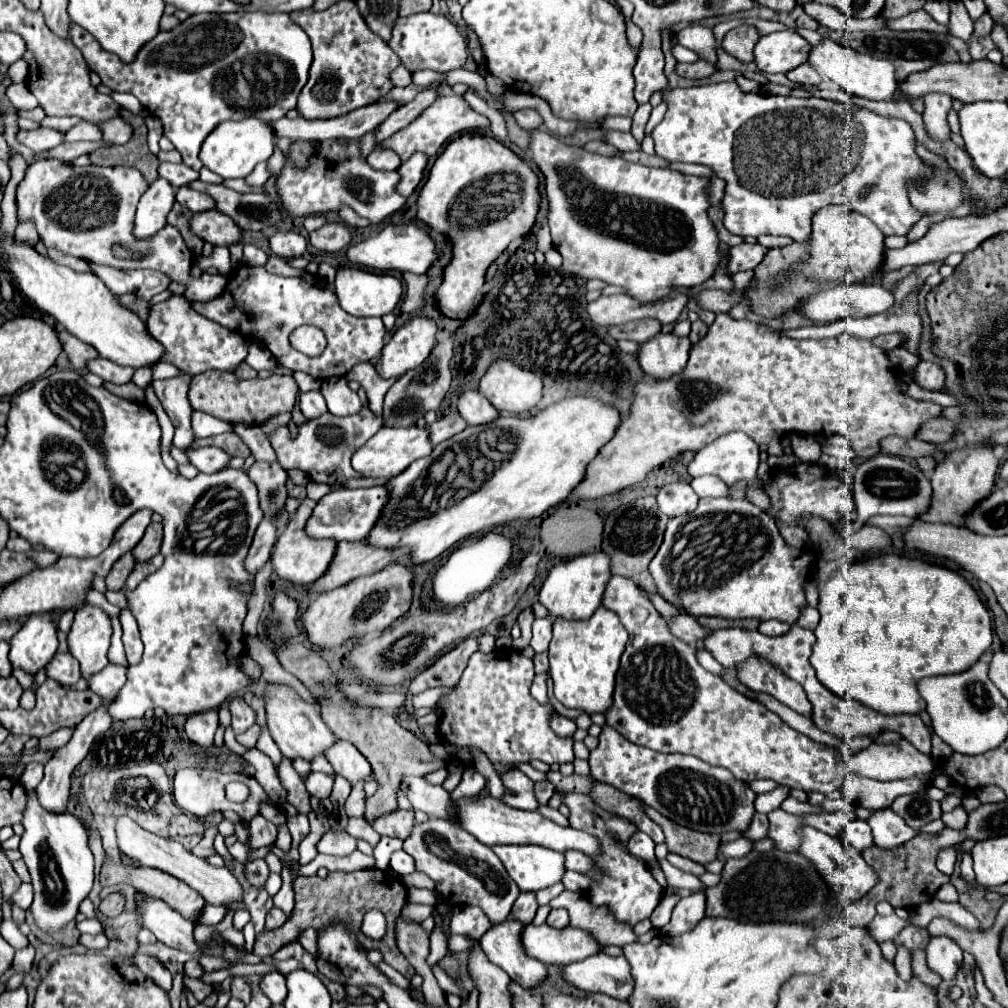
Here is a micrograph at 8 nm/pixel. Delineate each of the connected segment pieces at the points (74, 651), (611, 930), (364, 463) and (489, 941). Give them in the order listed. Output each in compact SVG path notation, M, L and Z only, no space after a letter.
M84 604L76 612L76 620L68 634L70 654L80 662L82 676L88 678L90 672L98 672L108 664L112 624L110 616L98 608Z
M564 890L550 902L552 908L566 908L570 914L570 926L590 932L600 945L624 946L634 942L634 932L612 918L606 908L596 908L584 894Z
M412 424L410 428L382 428L362 448L358 448L358 452L354 452L352 466L354 470L372 478L396 476L404 472L404 468L410 466L414 460L428 456L432 450L434 446L430 442L430 430L426 426L418 428L416 424Z
M504 920L480 938L480 946L488 960L500 966L510 980L522 988L538 988L548 980L548 968L546 964L538 964L538 960L526 960L526 956L522 956L518 948L518 928L524 926L516 924L516 920Z

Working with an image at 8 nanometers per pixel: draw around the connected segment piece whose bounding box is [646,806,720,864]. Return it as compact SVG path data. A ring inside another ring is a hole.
M646 806L646 816L652 818L662 828L670 852L676 852L698 864L708 864L710 860L716 860L720 834L704 834L704 832L678 826L672 820L654 812L650 806Z

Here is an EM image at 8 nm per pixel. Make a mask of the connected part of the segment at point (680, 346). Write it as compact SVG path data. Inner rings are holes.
M658 332L638 350L638 362L648 376L666 378L674 372L680 372L688 360L690 340L688 336L676 336L674 332Z

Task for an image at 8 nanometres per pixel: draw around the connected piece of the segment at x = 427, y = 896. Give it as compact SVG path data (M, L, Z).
M408 888L408 896L410 896L410 902L416 902L416 904L435 905L438 902L438 894L434 890L420 890L420 888Z

